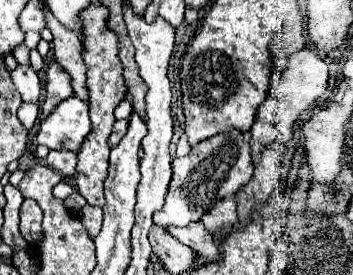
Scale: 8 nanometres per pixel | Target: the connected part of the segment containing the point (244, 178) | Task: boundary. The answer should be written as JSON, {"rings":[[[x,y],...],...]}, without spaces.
{"rings":[[[230,131],[222,135],[214,135],[204,139],[184,157],[172,161],[172,181],[166,193],[164,207],[154,213],[154,225],[162,229],[170,227],[186,227],[192,221],[200,221],[202,215],[220,199],[232,197],[240,187],[244,187],[254,173],[254,165],[250,159],[250,143],[248,137]]]}

